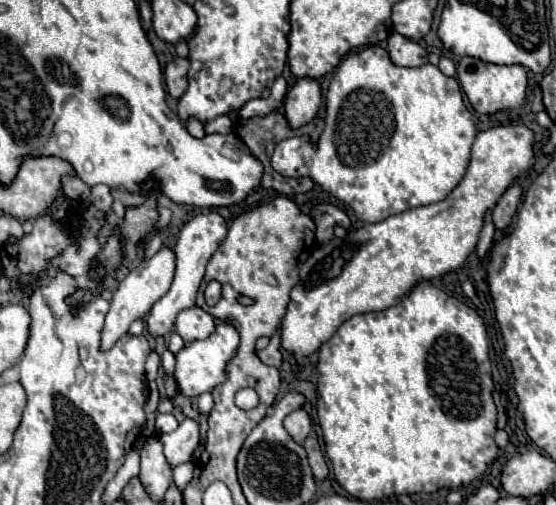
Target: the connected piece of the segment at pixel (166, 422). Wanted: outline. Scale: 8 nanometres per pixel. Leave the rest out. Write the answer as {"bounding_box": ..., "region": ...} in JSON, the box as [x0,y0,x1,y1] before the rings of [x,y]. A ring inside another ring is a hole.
{"bounding_box":[156,413,178,433],"region":[[[160,413],[158,415],[158,419],[156,419],[156,431],[158,433],[172,433],[176,427],[178,427],[178,421],[172,413],[164,413],[164,415]]]}

